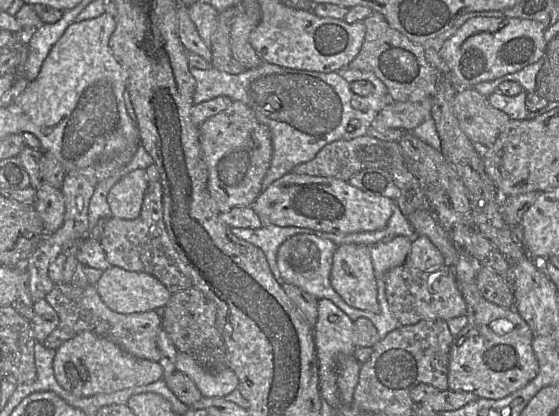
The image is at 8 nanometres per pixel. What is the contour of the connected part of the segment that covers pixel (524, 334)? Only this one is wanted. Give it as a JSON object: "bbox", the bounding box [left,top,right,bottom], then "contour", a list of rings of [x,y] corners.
{"bbox":[408,210,539,400],"contour":[[[416,210],[408,217],[416,235],[426,236],[444,257],[444,264],[453,269],[459,290],[466,303],[467,325],[454,336],[448,366],[448,387],[452,391],[471,392],[479,398],[498,400],[526,386],[539,371],[532,343],[535,338],[531,328],[514,308],[504,308],[487,301],[477,287],[477,274],[482,267],[473,257],[458,248],[448,232],[438,223],[431,210]]]}

